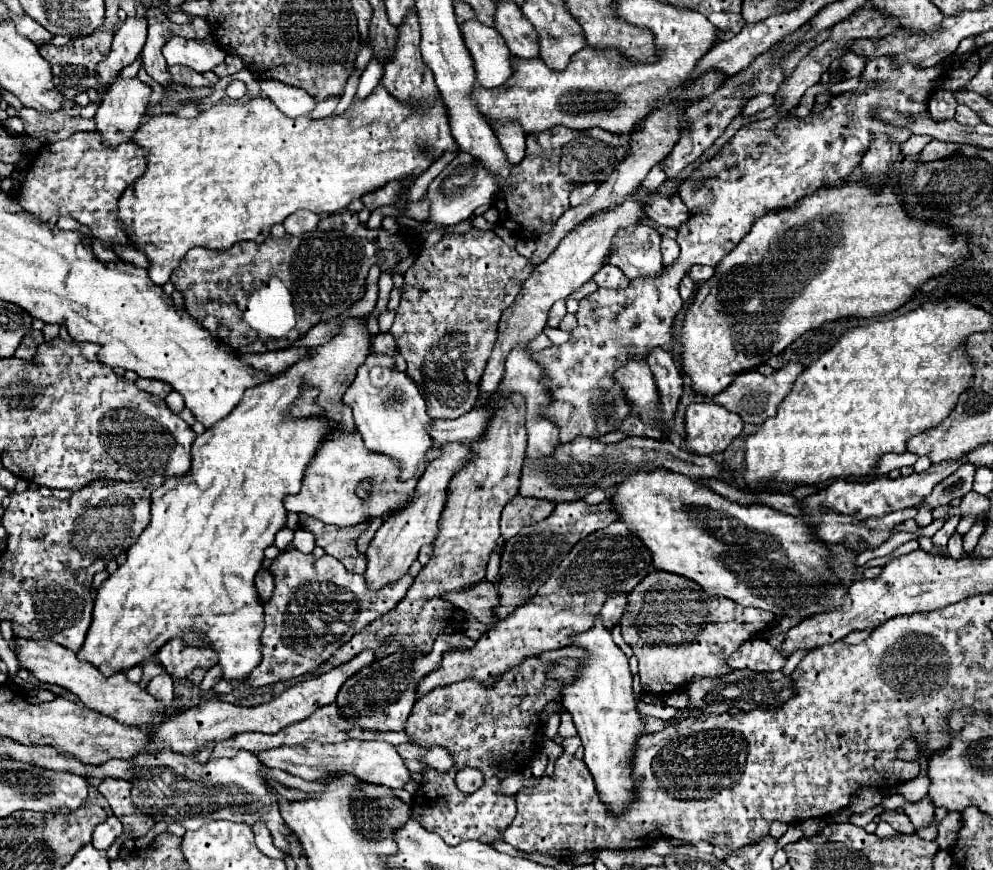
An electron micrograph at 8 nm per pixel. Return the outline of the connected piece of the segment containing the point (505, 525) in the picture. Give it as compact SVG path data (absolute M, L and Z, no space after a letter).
M514 496L510 504L502 510L500 520L500 532L504 540L510 540L516 536L524 526L544 520L554 510L554 504L542 498L526 498L526 496Z

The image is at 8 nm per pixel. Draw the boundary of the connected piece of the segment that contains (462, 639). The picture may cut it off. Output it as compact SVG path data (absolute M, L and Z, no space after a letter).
M462 632L456 634L440 634L434 642L434 650L430 654L418 654L418 652L406 652L400 650L400 654L390 654L380 660L374 660L370 666L362 668L354 676L350 676L338 696L336 704L346 718L348 724L358 728L368 728L372 732L390 732L390 730L404 730L406 720L410 716L410 710L418 698L418 682L434 672L434 668L440 666L444 652L454 648L472 648L474 640L468 638Z

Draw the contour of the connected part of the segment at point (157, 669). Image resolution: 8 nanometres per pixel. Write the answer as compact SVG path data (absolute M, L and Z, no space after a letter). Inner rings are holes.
M146 662L146 664L142 664L142 670L144 670L144 674L142 674L142 680L140 680L140 686L142 686L142 690L148 686L148 682L150 682L154 676L162 674L162 666L160 666L160 664L152 664L152 662Z

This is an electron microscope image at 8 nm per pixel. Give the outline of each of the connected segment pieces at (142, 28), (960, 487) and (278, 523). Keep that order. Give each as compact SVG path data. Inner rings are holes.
M136 16L126 18L122 28L114 34L112 50L106 62L98 64L98 82L112 84L122 72L122 68L138 58L146 42L146 30L148 30L146 18L136 18Z
M972 462L962 464L956 472L952 472L948 478L944 478L942 482L938 482L932 492L918 504L918 514L916 514L916 522L920 526L928 526L933 522L932 510L952 502L954 498L962 498L966 492L970 492L972 482L974 482L974 470L976 466Z
M346 318L346 320L340 320L338 322L338 332L324 344L320 346L314 346L308 350L308 358L304 360L298 360L294 366L290 366L288 370L272 376L270 380L250 388L244 392L242 400L238 402L238 406L224 418L220 420L218 424L210 426L204 434L200 434L194 444L192 444L192 466L190 470L184 474L184 476L170 476L166 478L166 482L162 486L158 486L154 492L152 492L152 518L150 518L150 524L146 526L144 534L138 538L138 542L128 550L128 558L122 566L118 566L118 570L114 574L108 576L108 580L100 586L98 594L96 594L96 600L94 600L94 614L92 614L92 624L90 624L90 630L86 634L86 642L84 646L80 648L78 652L78 658L80 660L86 660L90 664L94 664L104 676L112 676L114 672L120 672L120 670L128 670L144 660L150 658L150 654L154 654L160 646L164 646L168 640L172 638L182 638L186 642L196 642L196 638L200 638L202 642L208 642L214 646L214 650L218 652L218 666L222 668L222 676L224 680L232 682L232 684L246 684L246 678L250 676L250 672L260 664L262 660L262 646L260 646L260 634L262 634L262 628L264 628L264 610L262 610L262 602L258 598L258 592L256 592L256 586L254 586L254 576L256 572L260 570L262 566L262 560L264 560L264 550L274 542L274 536L280 528L284 528L286 524L286 512L284 512L284 496L288 494L296 494L302 486L302 478L306 474L306 466L310 464L310 460L314 458L316 450L322 446L322 442L334 432L334 430L342 430L342 432L354 432L356 426L354 426L354 420L352 420L352 410L350 406L344 404L342 396L344 392L348 390L348 386L352 384L354 376L356 376L356 368L364 362L364 358L368 358L370 354L370 330L368 330L368 324L366 324L366 318ZM302 380L320 390L318 398L316 398L316 404L324 410L322 416L308 416L308 418L292 418L290 410L292 406L296 404L296 398L300 398L302 394Z

